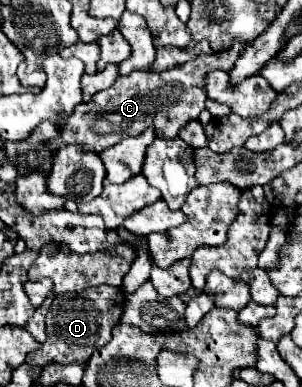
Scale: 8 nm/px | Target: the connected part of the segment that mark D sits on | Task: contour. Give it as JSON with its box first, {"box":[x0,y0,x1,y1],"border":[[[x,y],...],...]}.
{"box":[28,285,124,367],"border":[[[98,285],[84,289],[82,293],[62,293],[54,297],[46,315],[46,341],[30,357],[28,365],[44,367],[48,363],[86,363],[90,353],[110,341],[112,327],[120,321],[124,305],[124,291],[112,285]]]}

